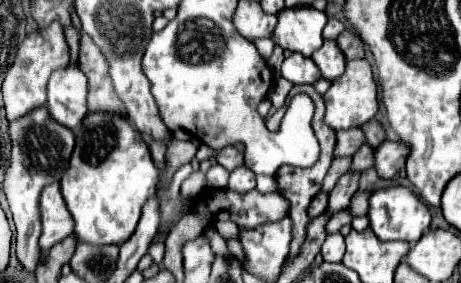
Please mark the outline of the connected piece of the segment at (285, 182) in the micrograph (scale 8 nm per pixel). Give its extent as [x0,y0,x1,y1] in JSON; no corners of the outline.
[275,85,336,259]

